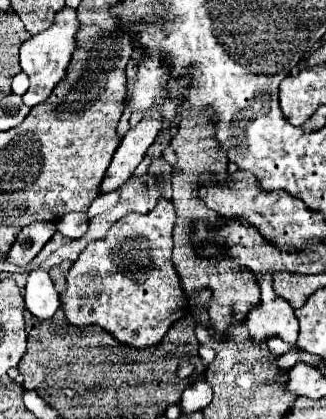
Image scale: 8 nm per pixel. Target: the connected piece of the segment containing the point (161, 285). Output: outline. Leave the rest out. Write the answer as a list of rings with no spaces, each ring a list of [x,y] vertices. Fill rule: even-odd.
[[[160,201],[154,211],[146,215],[130,213],[120,219],[104,239],[92,241],[78,261],[68,271],[68,289],[60,297],[62,309],[68,321],[76,327],[100,325],[118,341],[130,347],[150,347],[158,345],[166,331],[182,317],[190,313],[190,303],[180,287],[178,273],[172,265],[172,227],[174,227],[176,211],[170,201]]]

